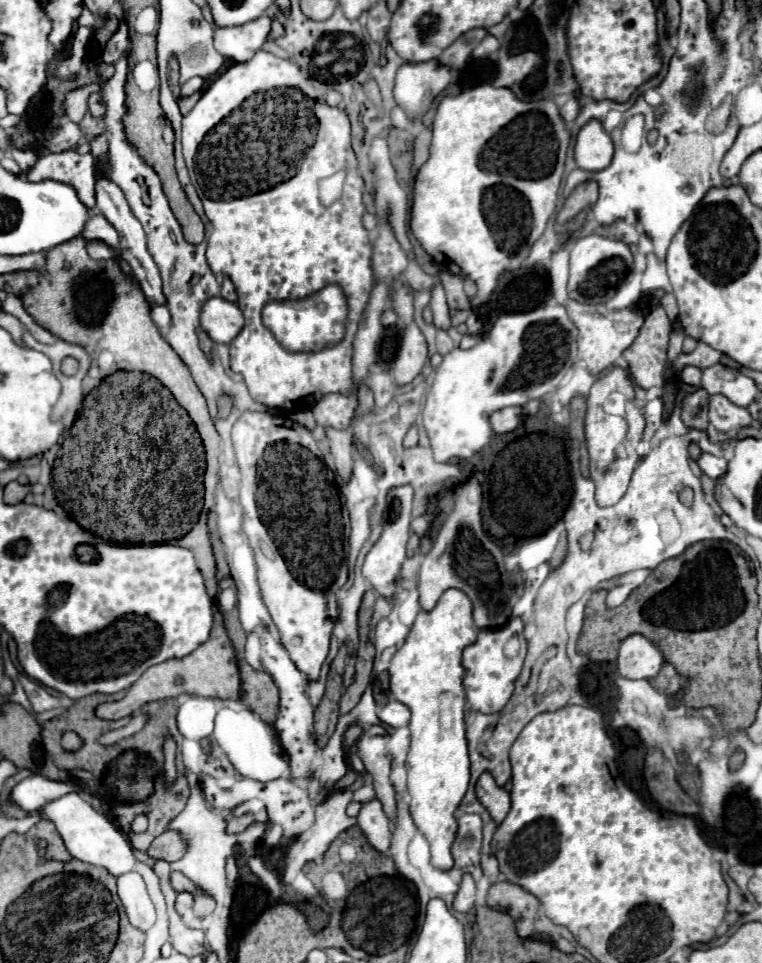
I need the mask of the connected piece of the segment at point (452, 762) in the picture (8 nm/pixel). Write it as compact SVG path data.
M448 589L434 609L420 611L404 645L394 653L390 661L390 691L392 695L404 703L410 713L410 751L406 759L406 771L408 771L408 793L410 793L410 815L416 823L416 827L426 835L430 841L430 853L432 853L432 865L436 869L450 869L454 859L450 855L450 845L456 837L456 819L454 811L458 809L470 781L470 761L468 761L468 749L466 749L466 727L464 727L464 709L466 709L466 697L462 687L464 667L460 663L462 649L466 645L472 645L476 641L476 625L470 611L470 599L460 589Z

